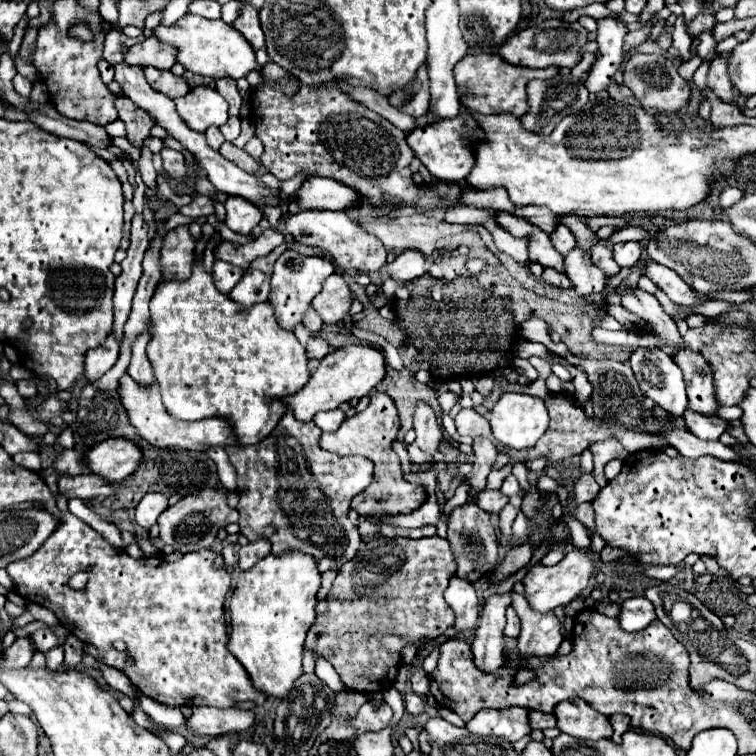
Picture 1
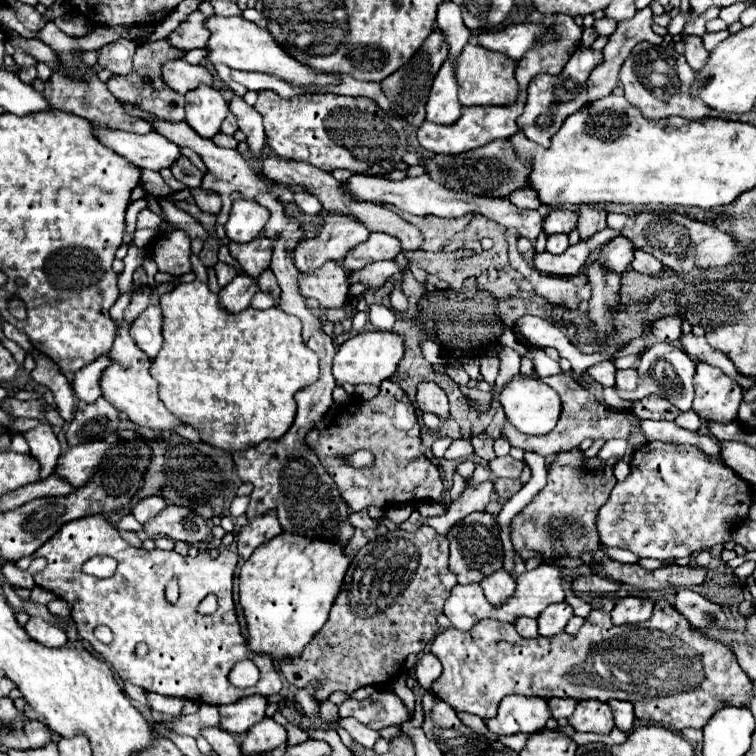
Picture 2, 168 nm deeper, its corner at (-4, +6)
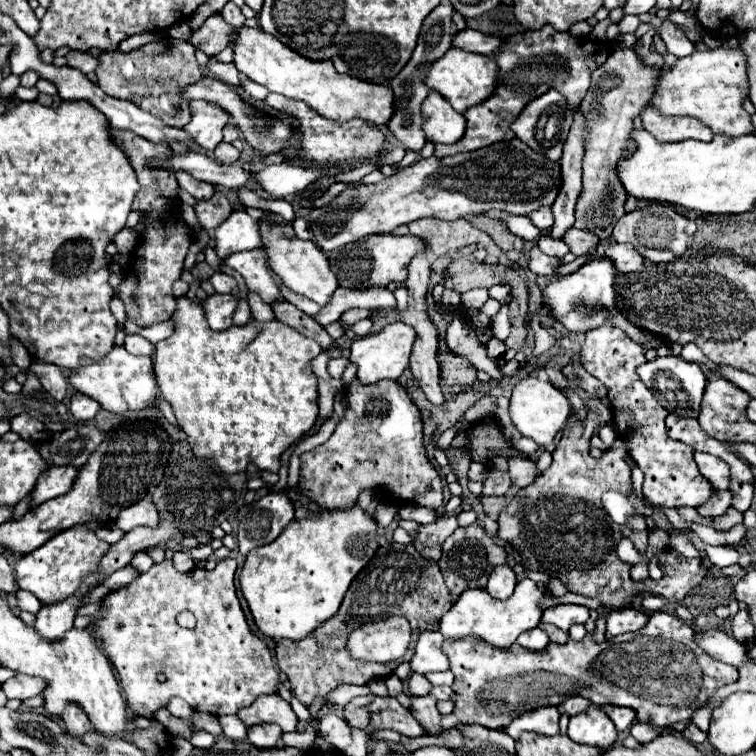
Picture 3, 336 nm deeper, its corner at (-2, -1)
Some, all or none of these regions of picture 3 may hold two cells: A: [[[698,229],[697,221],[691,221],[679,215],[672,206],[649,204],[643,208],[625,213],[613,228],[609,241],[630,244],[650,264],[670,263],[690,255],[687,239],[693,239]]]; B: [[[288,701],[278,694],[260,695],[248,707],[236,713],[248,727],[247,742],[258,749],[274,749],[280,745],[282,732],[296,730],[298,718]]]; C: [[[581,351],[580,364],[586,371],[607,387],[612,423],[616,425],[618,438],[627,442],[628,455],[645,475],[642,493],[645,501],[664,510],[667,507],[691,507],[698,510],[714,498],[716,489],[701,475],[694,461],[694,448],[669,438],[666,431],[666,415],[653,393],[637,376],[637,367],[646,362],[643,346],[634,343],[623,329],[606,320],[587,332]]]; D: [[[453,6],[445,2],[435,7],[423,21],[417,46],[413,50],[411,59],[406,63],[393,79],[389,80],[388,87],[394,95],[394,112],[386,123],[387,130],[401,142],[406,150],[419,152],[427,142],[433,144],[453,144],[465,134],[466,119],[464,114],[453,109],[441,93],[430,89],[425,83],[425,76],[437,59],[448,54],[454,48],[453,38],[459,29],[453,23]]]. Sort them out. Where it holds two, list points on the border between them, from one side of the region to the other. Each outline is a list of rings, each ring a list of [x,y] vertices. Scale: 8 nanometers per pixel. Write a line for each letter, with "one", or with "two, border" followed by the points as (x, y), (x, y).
A: one
B: two, border (248, 728), (254, 724), (275, 723), (282, 731)
C: one
D: two, border (430, 89), (420, 105), (422, 130), (428, 141)

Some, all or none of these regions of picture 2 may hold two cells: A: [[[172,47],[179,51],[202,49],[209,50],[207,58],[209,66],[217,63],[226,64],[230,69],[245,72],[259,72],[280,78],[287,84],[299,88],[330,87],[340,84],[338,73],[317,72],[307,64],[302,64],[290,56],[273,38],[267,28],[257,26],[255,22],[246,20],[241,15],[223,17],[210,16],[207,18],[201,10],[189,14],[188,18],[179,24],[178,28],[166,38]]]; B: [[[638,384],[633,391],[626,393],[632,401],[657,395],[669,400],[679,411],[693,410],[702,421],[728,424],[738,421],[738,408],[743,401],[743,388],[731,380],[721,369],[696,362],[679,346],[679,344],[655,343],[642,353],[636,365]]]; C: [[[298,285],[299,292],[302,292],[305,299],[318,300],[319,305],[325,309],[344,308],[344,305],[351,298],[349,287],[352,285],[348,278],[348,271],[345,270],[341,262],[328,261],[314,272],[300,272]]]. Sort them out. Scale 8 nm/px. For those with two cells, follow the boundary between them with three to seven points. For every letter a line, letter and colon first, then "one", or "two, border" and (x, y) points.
A: two, border (208, 18), (204, 22), (210, 32), (206, 47)
B: two, border (697, 362), (693, 376), (694, 396), (691, 403), (692, 409)
C: one

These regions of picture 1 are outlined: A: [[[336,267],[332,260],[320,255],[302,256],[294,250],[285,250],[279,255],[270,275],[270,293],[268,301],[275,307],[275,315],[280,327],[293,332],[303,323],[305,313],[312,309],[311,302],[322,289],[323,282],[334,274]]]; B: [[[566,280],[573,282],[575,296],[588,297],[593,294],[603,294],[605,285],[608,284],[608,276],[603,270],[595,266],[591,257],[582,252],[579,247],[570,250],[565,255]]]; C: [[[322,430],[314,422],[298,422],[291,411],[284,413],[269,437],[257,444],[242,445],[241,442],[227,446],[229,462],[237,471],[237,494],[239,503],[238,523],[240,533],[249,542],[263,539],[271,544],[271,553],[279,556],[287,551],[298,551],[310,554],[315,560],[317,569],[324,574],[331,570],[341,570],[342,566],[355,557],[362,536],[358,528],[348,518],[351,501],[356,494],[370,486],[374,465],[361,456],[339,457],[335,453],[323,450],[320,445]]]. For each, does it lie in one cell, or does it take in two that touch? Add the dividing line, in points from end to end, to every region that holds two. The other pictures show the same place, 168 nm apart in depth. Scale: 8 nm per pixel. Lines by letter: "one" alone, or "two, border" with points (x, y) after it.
A: one
B: one
C: one

